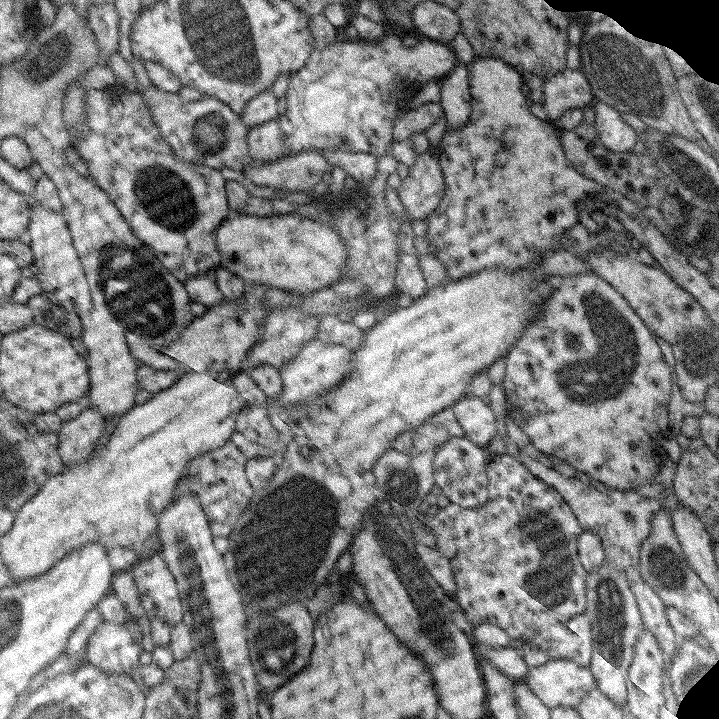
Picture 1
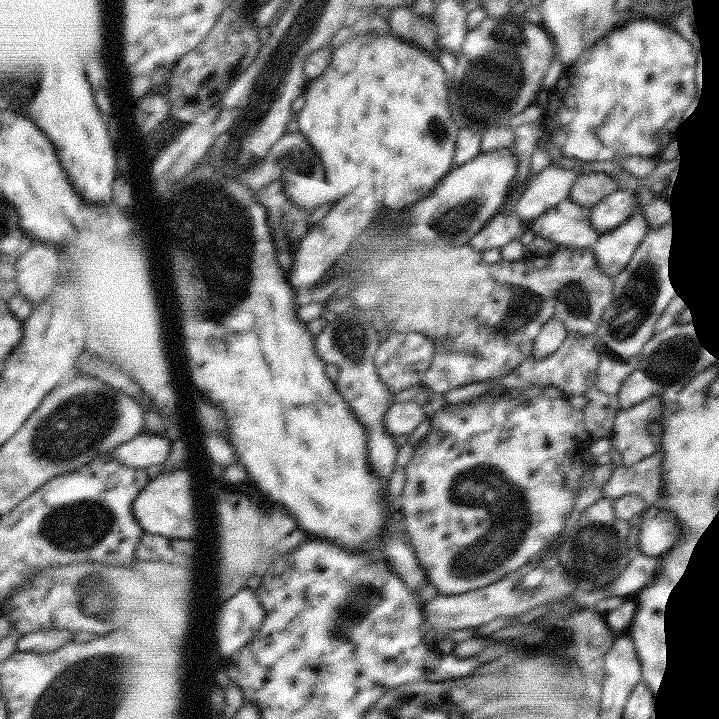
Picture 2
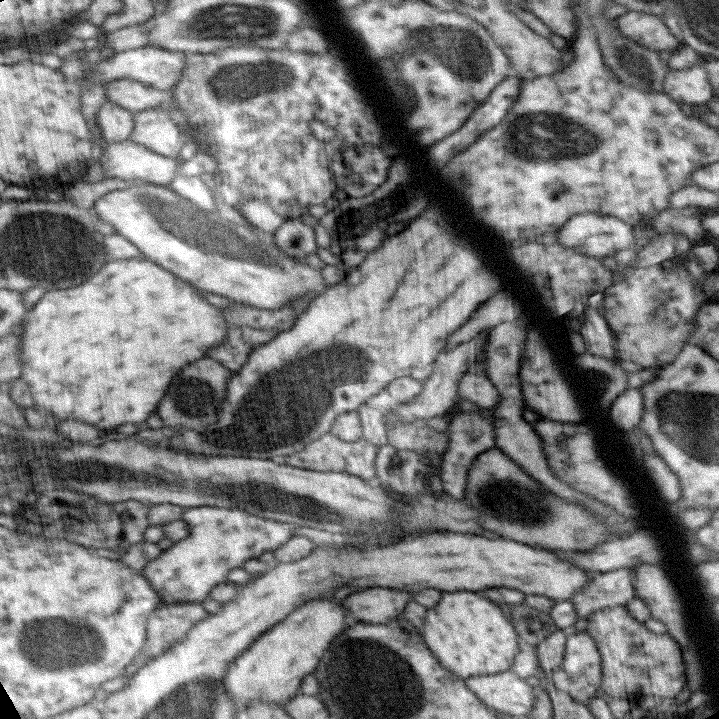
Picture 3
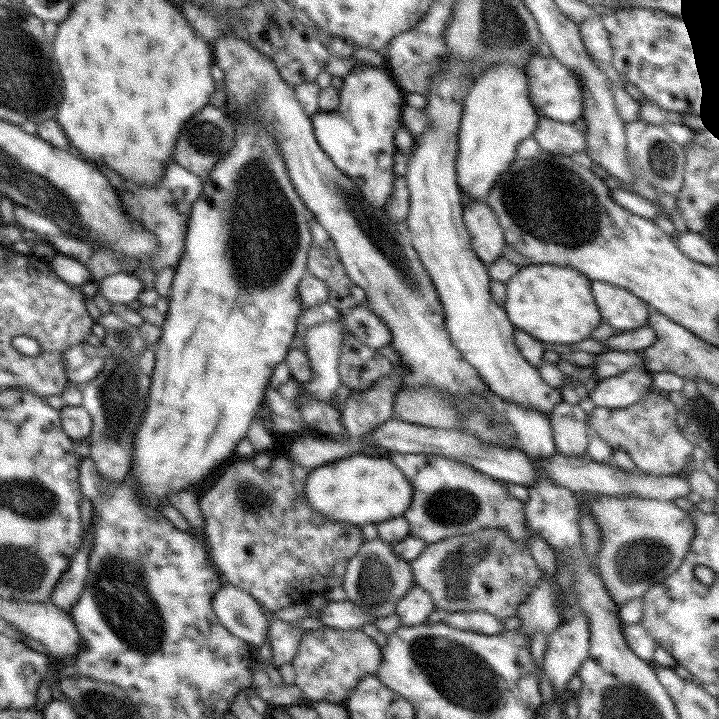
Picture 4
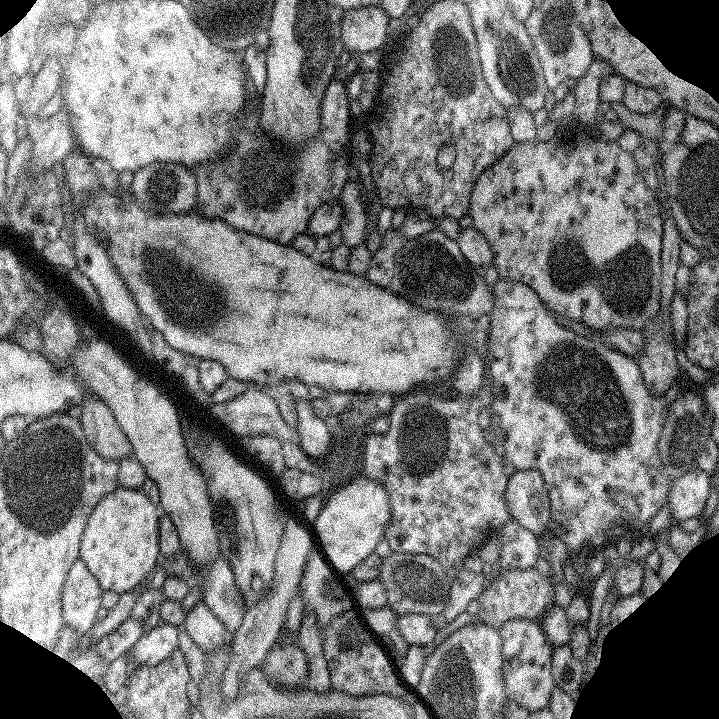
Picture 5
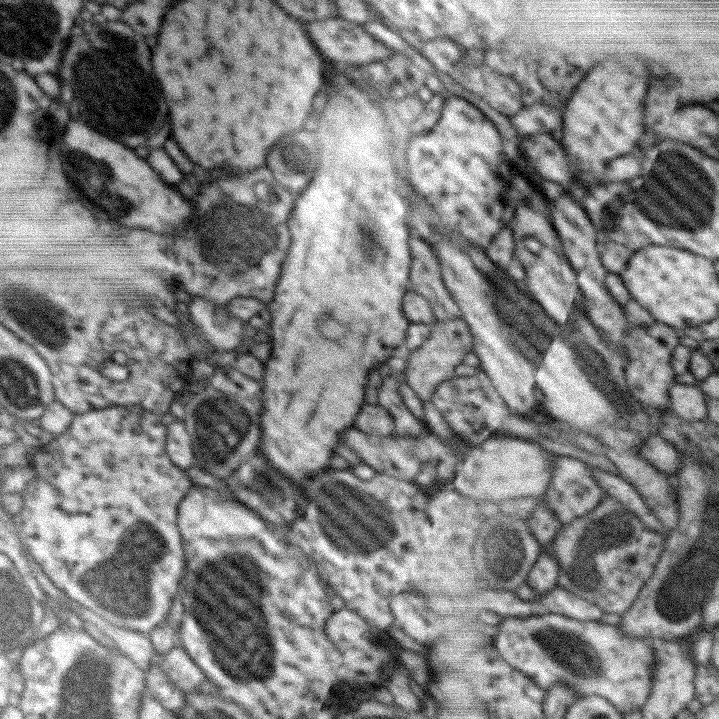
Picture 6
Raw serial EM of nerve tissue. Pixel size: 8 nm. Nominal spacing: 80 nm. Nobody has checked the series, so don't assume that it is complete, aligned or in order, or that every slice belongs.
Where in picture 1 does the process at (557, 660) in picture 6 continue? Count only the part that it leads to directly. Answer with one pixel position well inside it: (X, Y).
(227, 36)

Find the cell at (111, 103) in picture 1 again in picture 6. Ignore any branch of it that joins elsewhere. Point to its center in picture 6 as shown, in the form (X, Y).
(574, 492)

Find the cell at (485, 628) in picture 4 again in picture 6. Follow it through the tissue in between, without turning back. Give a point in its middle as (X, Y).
(559, 601)

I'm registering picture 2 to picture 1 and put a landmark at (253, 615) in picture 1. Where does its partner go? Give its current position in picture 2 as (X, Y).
(200, 174)

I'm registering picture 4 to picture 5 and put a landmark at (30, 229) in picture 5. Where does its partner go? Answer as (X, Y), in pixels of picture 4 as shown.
(305, 55)

